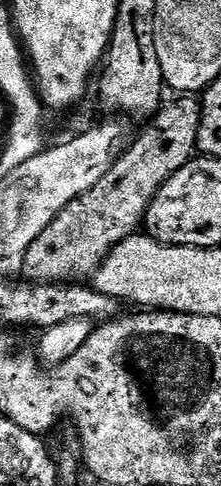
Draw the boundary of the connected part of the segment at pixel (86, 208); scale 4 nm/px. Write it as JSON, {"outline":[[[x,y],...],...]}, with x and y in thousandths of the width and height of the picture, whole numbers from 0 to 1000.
{"outline":[[[810,195],[787,204],[796,208],[760,206],[719,230],[661,251],[665,267],[597,298],[588,292],[561,305],[538,325],[520,329],[520,337],[448,374],[421,385],[403,385],[403,393],[385,393],[385,401],[330,409],[330,418],[312,418],[312,426],[276,432],[258,451],[240,451],[240,459],[222,459],[222,467],[204,467],[204,475],[186,475],[186,484],[167,484],[167,492],[149,492],[149,500],[95,531],[100,568],[118,576],[163,582],[339,582],[362,574],[407,572],[448,556],[448,543],[561,492],[615,486],[633,477],[665,430],[692,418],[719,387],[792,354],[814,352],[869,331],[900,302],[900,263],[919,235],[905,202],[882,195]]]}

